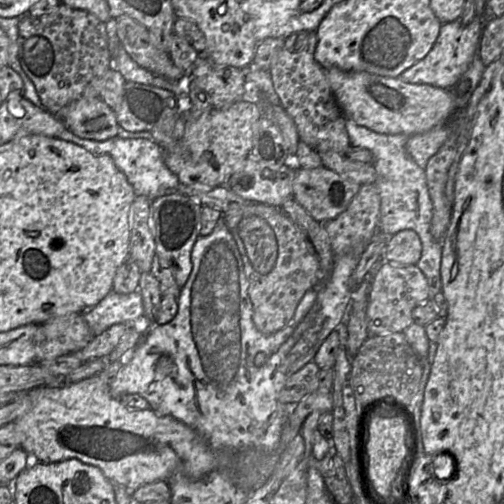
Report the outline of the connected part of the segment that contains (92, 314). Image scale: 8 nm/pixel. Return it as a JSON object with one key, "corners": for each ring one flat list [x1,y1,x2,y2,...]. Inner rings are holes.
{"corners":[[112,290,83,315,93,336,115,324,139,324,144,315,142,295,139,290,129,294,119,294]]}

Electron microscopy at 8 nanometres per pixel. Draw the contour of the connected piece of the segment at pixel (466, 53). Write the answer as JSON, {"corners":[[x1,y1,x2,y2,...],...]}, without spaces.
{"corners":[[476,16,468,25,463,25,459,20,442,24,439,36,430,52,423,59,405,70,398,78,406,83,428,84,443,89,451,89,468,70,477,51,479,53,479,42,484,25,483,20,484,18]]}

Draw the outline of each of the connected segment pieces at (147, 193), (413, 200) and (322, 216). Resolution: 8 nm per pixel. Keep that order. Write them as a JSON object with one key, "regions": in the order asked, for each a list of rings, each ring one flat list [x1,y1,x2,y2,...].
{"regions":[[[78,137,83,145,78,145,96,155,109,155,117,168,121,170,136,195,142,195,150,200,168,193,178,191,180,182,164,162,164,150,154,141,144,138,124,139,113,137,105,141,94,141]],[[350,118,346,120,346,129,352,147,365,148,373,155,373,166,377,172,374,184,381,200,380,232,390,237,401,230,415,231,422,243,422,254,417,266,426,276,431,294,441,292,442,243,435,240,431,233,433,203,428,190,425,168,421,168,406,149,410,136,406,134,376,134,372,130,356,124]],[[324,166,307,169,296,167,293,180,293,198,318,222,325,223,344,212,361,185]]]}

